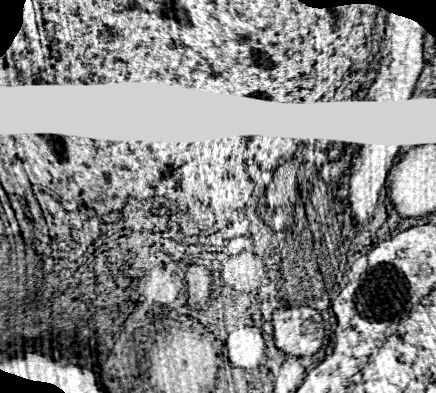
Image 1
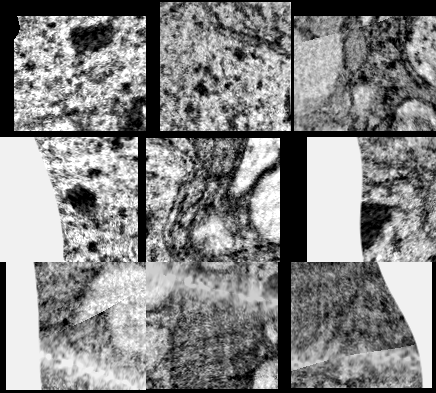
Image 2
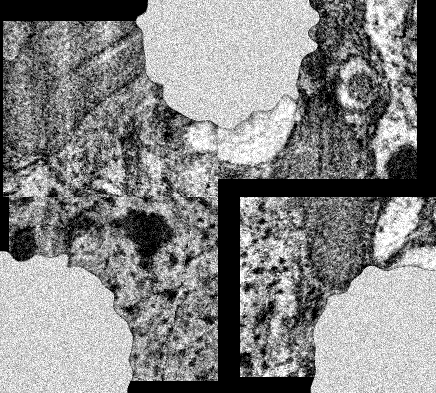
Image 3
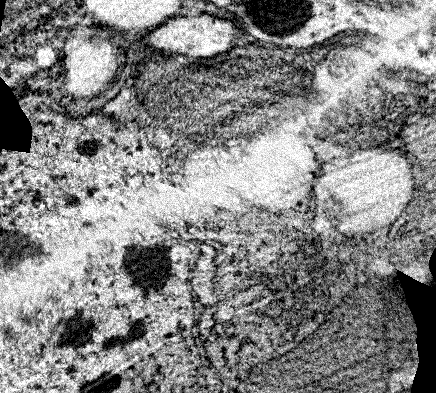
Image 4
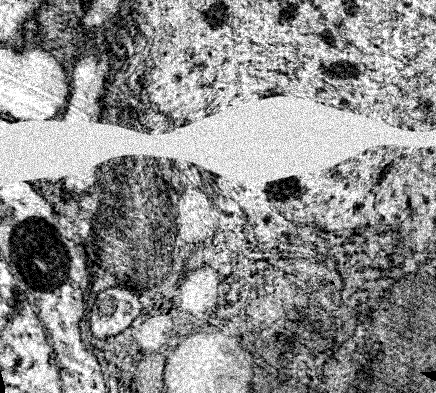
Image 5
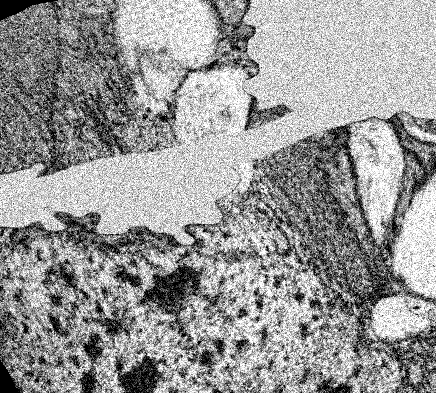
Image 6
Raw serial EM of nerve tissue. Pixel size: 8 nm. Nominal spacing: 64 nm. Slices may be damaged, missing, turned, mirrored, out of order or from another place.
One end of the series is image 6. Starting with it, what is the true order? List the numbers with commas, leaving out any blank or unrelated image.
6, 3, 4, 2, 5, 1

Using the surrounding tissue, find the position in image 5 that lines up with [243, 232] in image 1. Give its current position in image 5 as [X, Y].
[216, 221]

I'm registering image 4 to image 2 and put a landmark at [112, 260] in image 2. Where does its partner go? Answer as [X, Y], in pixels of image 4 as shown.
[19, 168]

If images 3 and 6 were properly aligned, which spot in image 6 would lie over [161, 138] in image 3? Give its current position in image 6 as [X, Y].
[126, 113]

